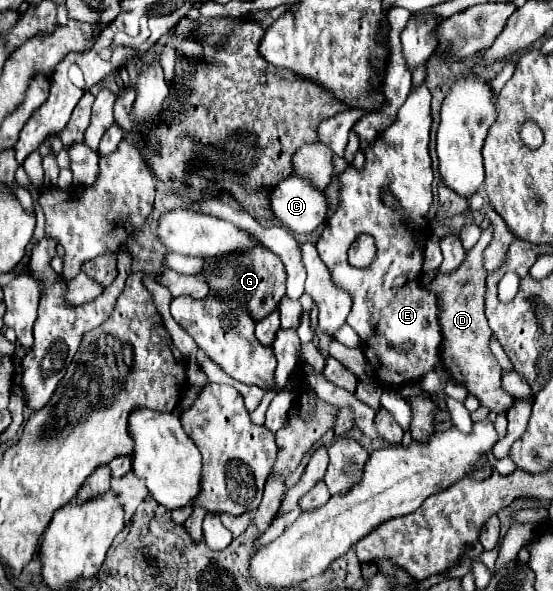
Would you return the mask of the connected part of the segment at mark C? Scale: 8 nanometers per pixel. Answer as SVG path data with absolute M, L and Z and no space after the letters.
M290 176L272 188L268 204L274 218L294 234L308 234L316 230L326 218L326 196L312 188L304 178Z

